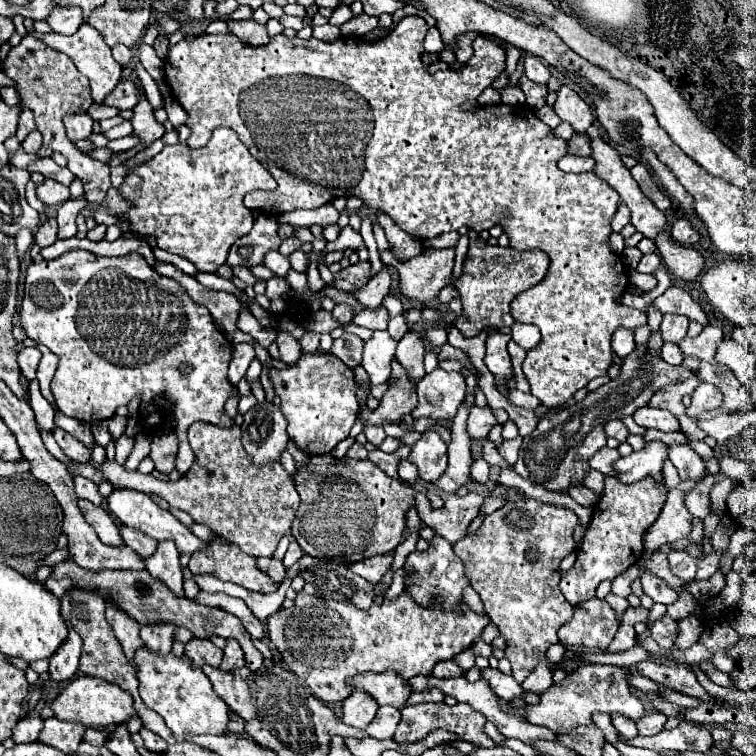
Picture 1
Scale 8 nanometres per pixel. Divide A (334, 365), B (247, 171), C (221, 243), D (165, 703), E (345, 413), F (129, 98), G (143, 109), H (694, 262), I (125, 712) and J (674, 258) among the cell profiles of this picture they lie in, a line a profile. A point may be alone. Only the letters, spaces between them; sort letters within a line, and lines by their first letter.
A E
B C
D
F
G
H J
I

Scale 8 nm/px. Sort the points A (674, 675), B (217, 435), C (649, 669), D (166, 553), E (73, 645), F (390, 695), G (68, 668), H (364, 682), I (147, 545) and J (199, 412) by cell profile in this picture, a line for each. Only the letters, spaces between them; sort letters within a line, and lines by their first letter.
A C
B
D
E G
F H
I
J

